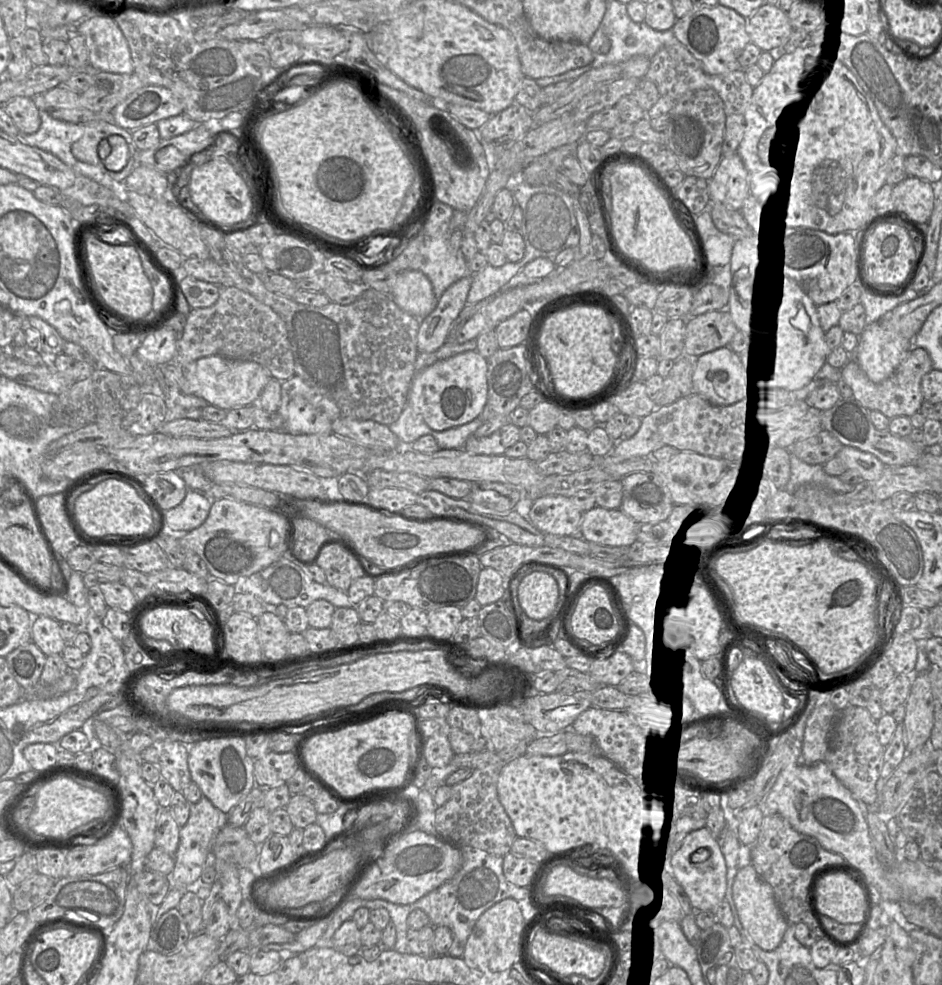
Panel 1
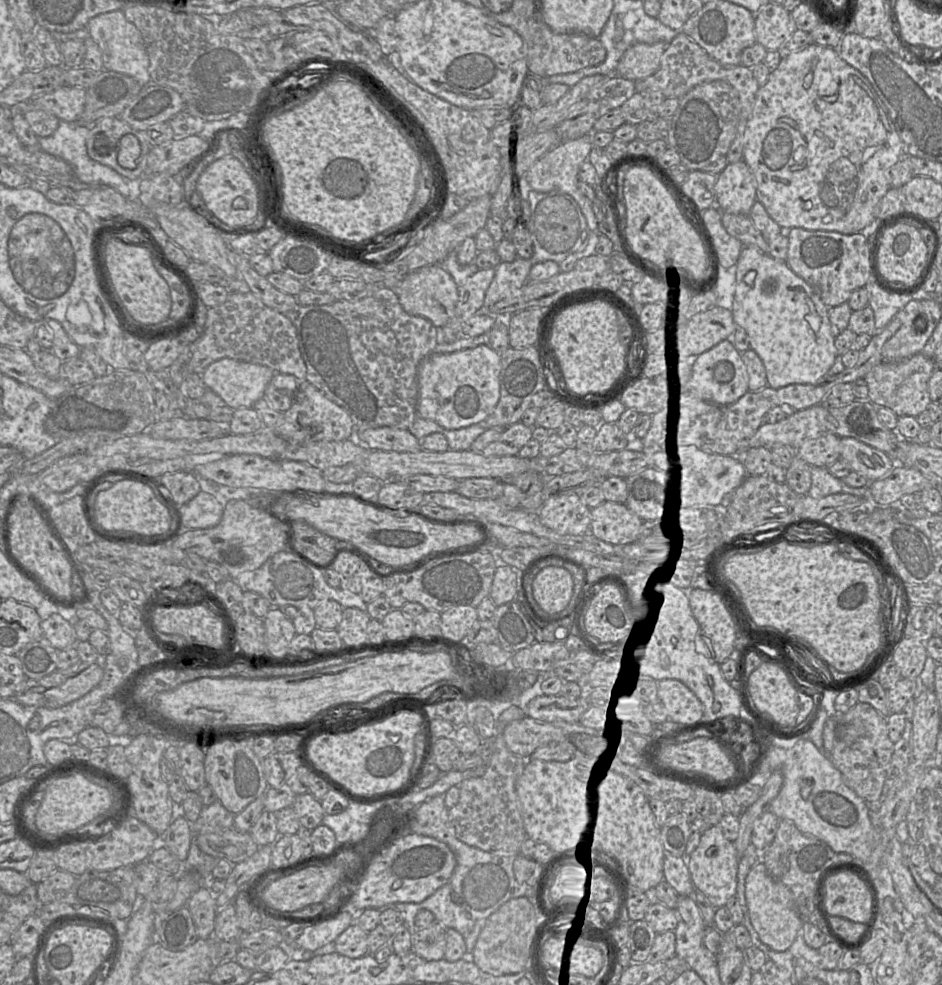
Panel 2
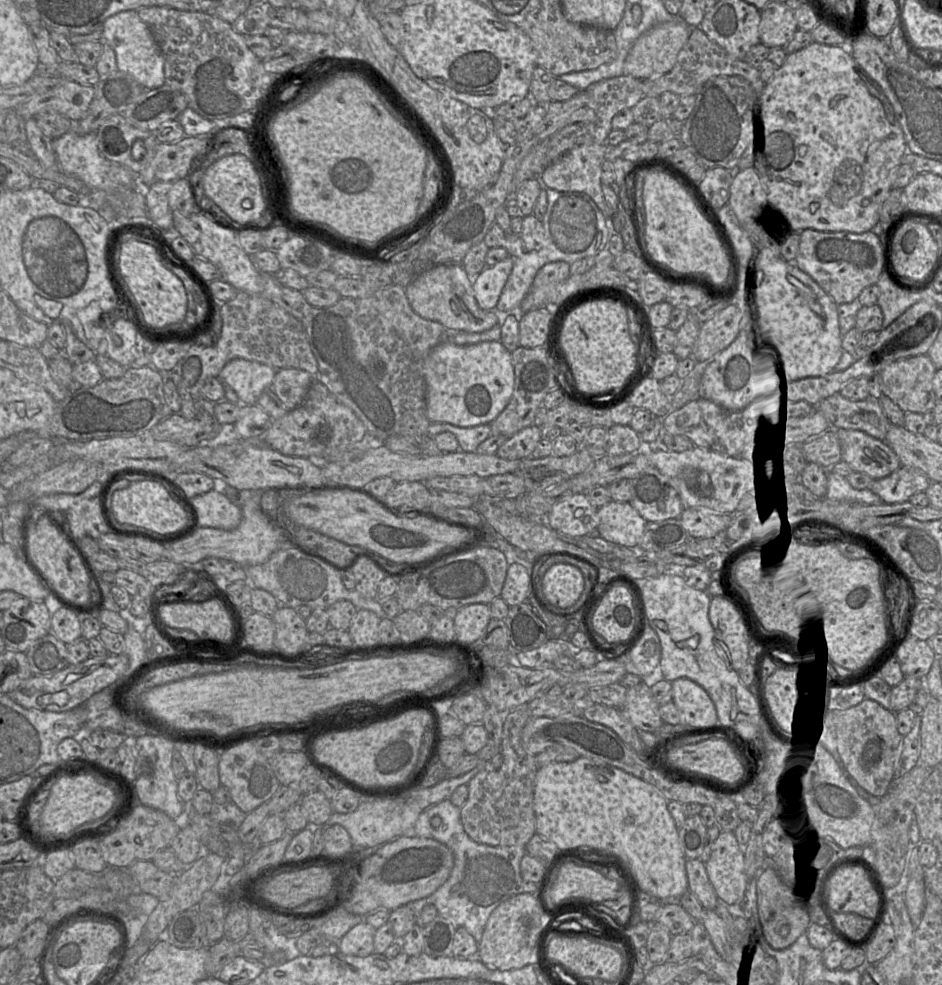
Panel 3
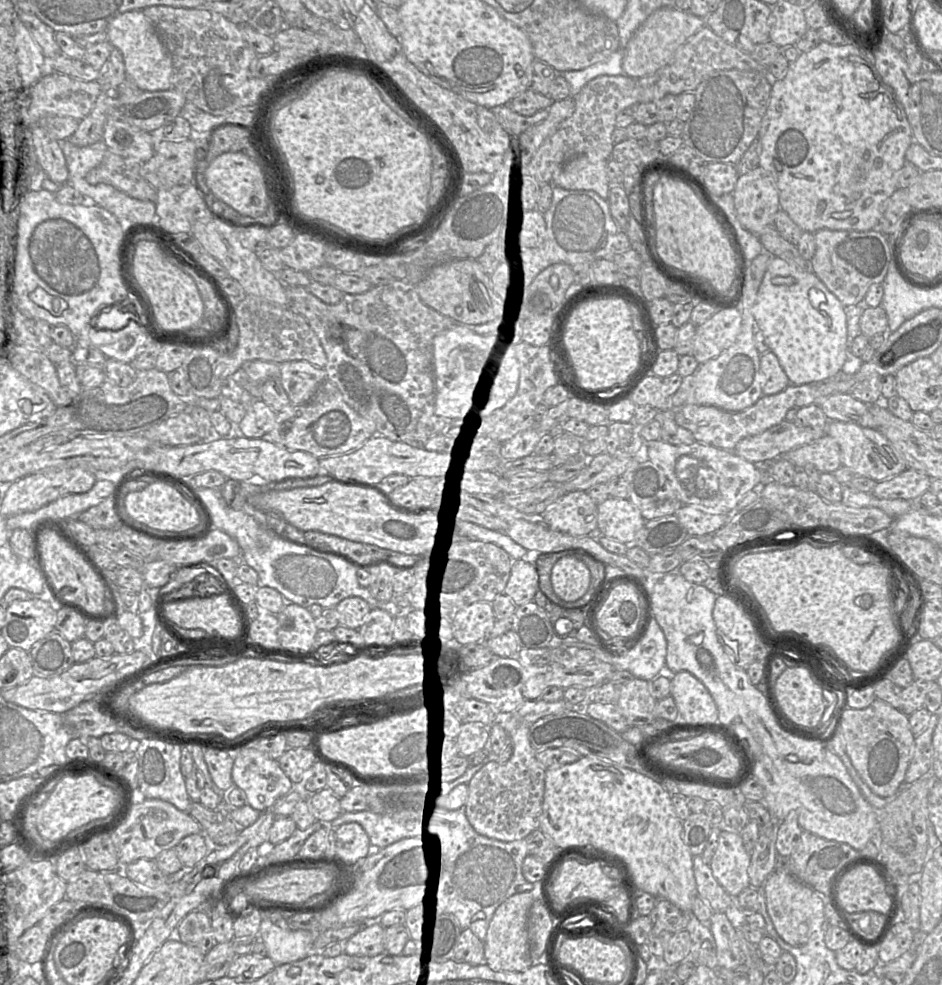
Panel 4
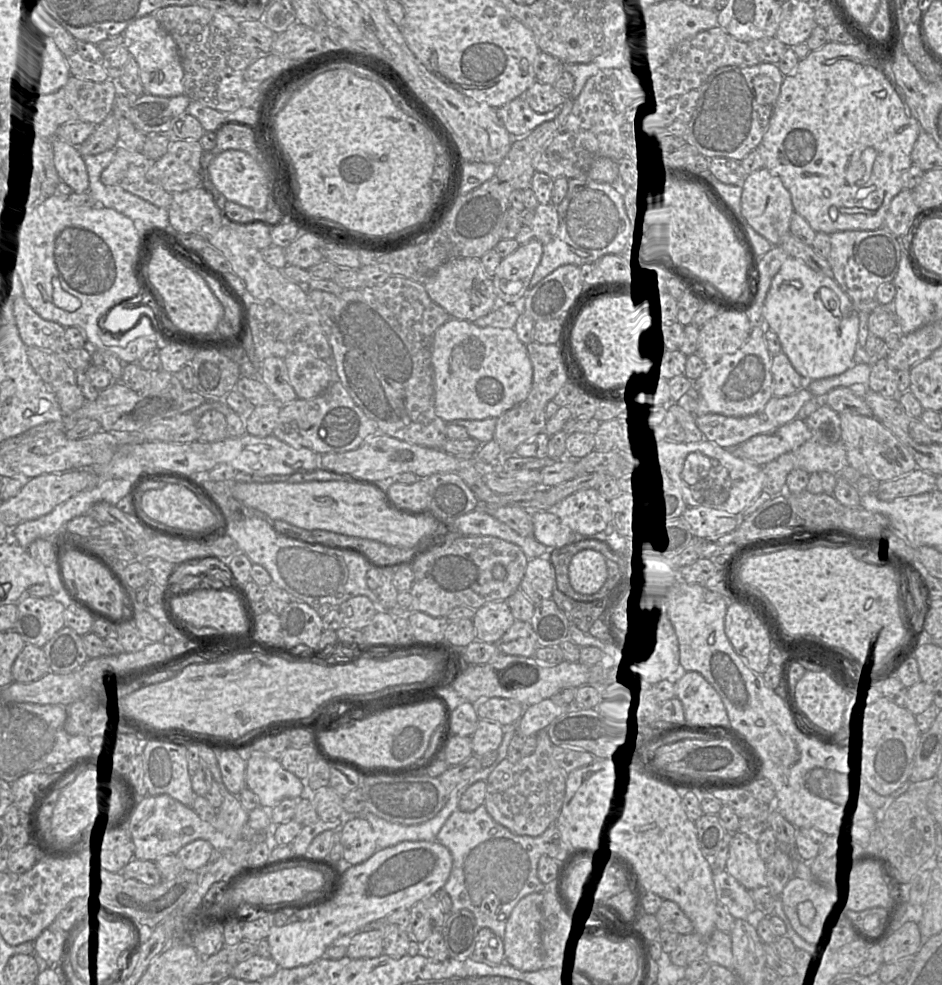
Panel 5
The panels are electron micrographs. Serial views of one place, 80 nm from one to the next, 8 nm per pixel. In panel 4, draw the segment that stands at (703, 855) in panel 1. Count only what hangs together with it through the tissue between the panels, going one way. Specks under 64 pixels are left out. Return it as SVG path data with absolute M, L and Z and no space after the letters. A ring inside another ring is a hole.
M721 830L709 867L729 895L736 897L750 885L749 864L750 853L746 851L740 834Z

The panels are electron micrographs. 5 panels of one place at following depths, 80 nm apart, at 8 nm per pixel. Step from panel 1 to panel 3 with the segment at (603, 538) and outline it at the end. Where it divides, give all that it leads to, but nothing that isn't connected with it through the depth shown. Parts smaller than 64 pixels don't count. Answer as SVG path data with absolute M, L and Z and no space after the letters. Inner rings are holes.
M611 500L598 509L597 534L617 545L637 547L646 524L630 502Z

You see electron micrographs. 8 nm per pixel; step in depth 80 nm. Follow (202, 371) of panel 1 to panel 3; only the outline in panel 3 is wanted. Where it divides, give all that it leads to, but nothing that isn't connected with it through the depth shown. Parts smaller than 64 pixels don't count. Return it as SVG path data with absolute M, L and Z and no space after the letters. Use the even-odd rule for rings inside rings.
M235 359L221 370L218 379L236 394L239 404L252 405L271 386L276 371L275 368L256 361Z

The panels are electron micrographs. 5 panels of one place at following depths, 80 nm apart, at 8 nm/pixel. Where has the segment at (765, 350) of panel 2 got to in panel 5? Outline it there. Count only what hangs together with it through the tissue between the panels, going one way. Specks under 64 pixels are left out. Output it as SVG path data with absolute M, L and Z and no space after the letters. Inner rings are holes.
M789 257L771 281L762 317L766 328L778 335L782 352L806 381L837 376L856 365L859 311L832 275L816 272Z

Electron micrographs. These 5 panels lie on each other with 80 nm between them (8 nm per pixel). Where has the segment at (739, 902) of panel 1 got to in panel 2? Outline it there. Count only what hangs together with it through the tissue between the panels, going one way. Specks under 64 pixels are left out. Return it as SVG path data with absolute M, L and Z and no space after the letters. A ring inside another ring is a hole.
M762 862L756 863L745 879L745 900L750 922L763 944L771 950L787 950L800 933L804 921L796 911L790 890L773 879Z

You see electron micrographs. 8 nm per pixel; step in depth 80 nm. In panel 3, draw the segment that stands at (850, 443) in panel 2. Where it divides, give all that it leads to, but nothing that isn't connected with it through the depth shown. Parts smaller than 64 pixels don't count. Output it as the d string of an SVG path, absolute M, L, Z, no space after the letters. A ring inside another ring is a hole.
M835 429L841 445L842 461L846 462L853 472L865 474L873 480L885 478L901 467L901 463L886 440L879 440L862 431Z

